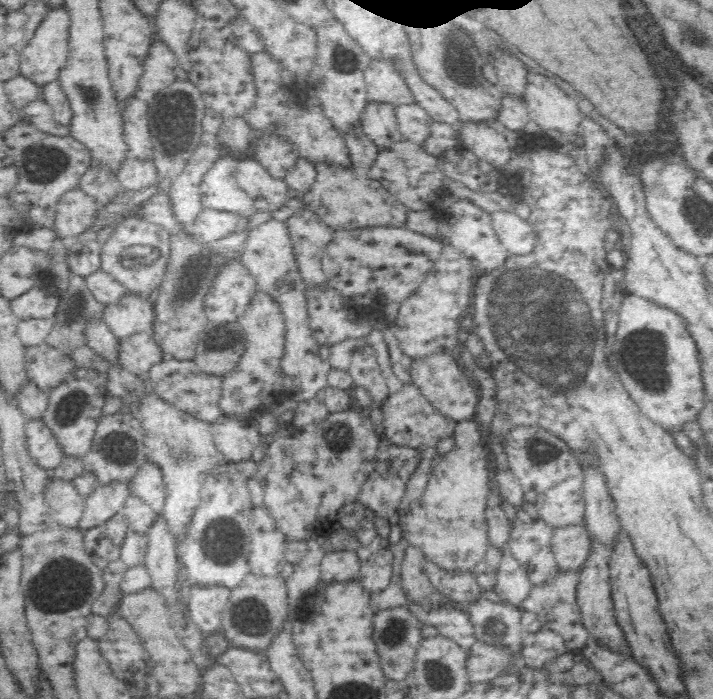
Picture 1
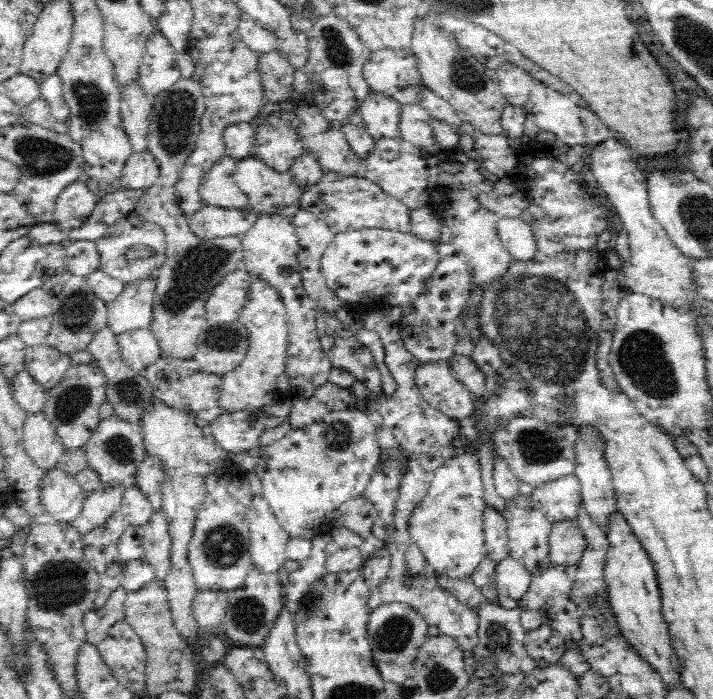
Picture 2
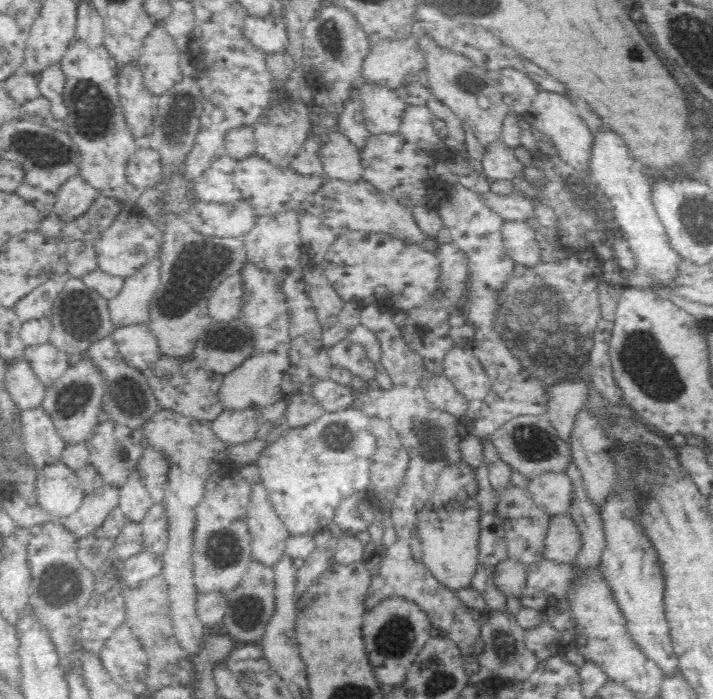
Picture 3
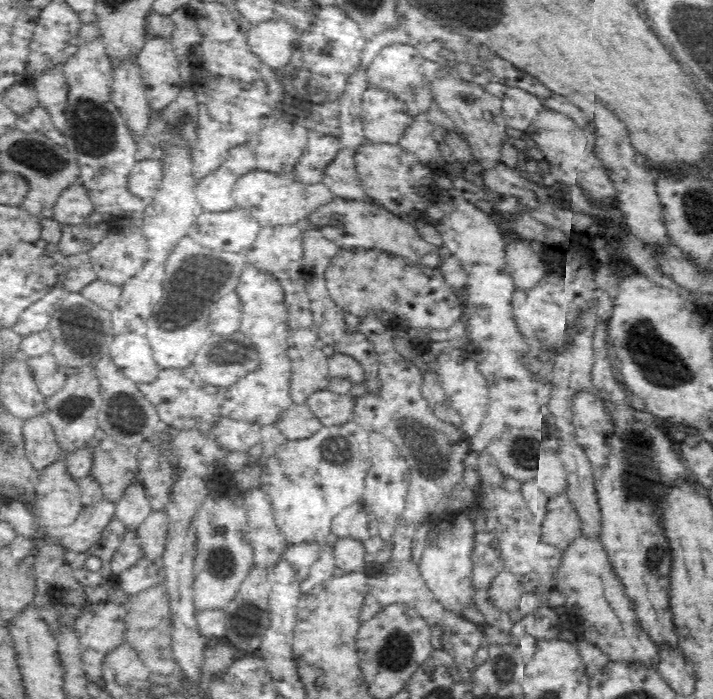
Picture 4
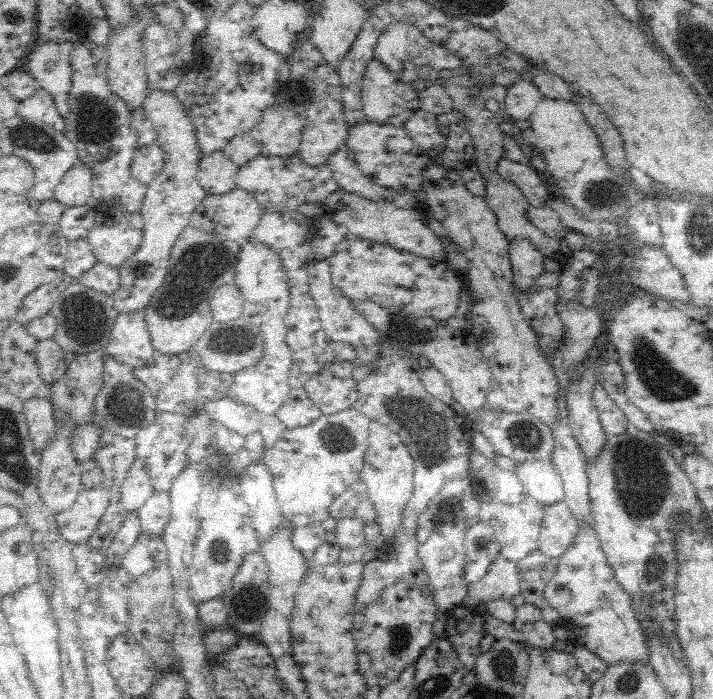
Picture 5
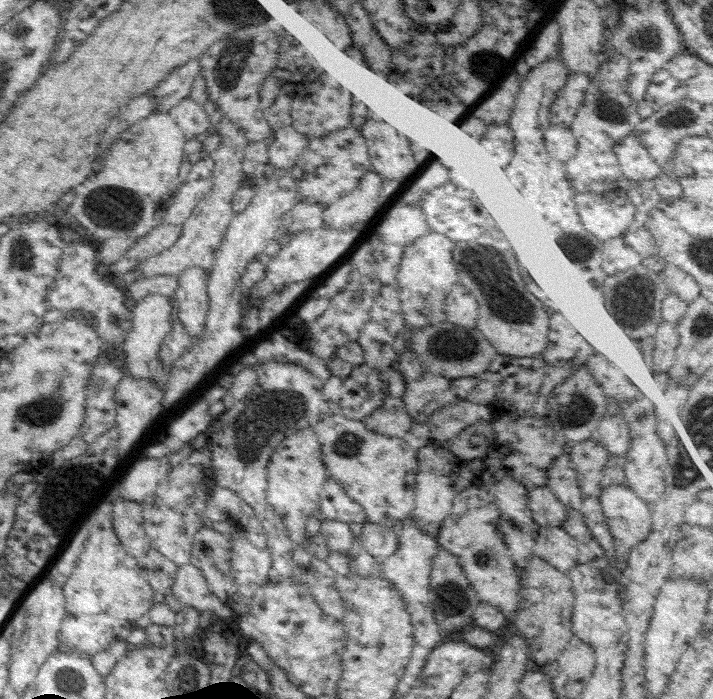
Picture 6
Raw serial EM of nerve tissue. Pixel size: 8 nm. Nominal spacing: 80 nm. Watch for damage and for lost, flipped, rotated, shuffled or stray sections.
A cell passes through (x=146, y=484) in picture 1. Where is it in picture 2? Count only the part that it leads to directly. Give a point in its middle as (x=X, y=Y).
(x=150, y=475)

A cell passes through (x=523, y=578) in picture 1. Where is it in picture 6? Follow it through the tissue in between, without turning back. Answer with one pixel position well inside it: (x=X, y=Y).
(x=190, y=588)

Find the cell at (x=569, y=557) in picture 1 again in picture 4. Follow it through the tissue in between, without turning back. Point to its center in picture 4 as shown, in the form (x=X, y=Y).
(x=562, y=527)

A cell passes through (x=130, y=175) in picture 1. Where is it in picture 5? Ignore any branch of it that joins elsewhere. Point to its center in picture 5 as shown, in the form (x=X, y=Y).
(x=148, y=162)

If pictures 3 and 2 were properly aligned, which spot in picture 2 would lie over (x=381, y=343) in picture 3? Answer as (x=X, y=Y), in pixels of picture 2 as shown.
(x=381, y=343)

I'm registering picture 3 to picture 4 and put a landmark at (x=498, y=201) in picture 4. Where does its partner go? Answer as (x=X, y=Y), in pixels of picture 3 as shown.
(x=499, y=188)

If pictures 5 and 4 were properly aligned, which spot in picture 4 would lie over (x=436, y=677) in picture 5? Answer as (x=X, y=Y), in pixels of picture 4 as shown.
(x=435, y=690)

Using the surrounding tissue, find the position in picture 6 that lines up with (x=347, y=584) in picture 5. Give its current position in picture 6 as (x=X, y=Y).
(x=344, y=592)

